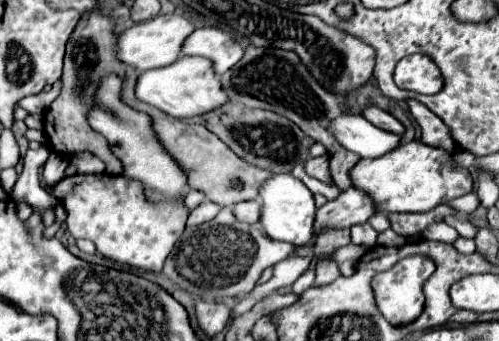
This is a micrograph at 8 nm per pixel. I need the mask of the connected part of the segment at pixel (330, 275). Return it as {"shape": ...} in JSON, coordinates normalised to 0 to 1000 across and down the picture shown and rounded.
{"shape":[[[643,765],[639,771],[639,789],[635,789],[635,818],[627,830],[627,842],[647,842],[647,836],[659,836],[667,830],[675,812],[679,812],[679,783],[671,771],[659,771],[659,765]]]}

